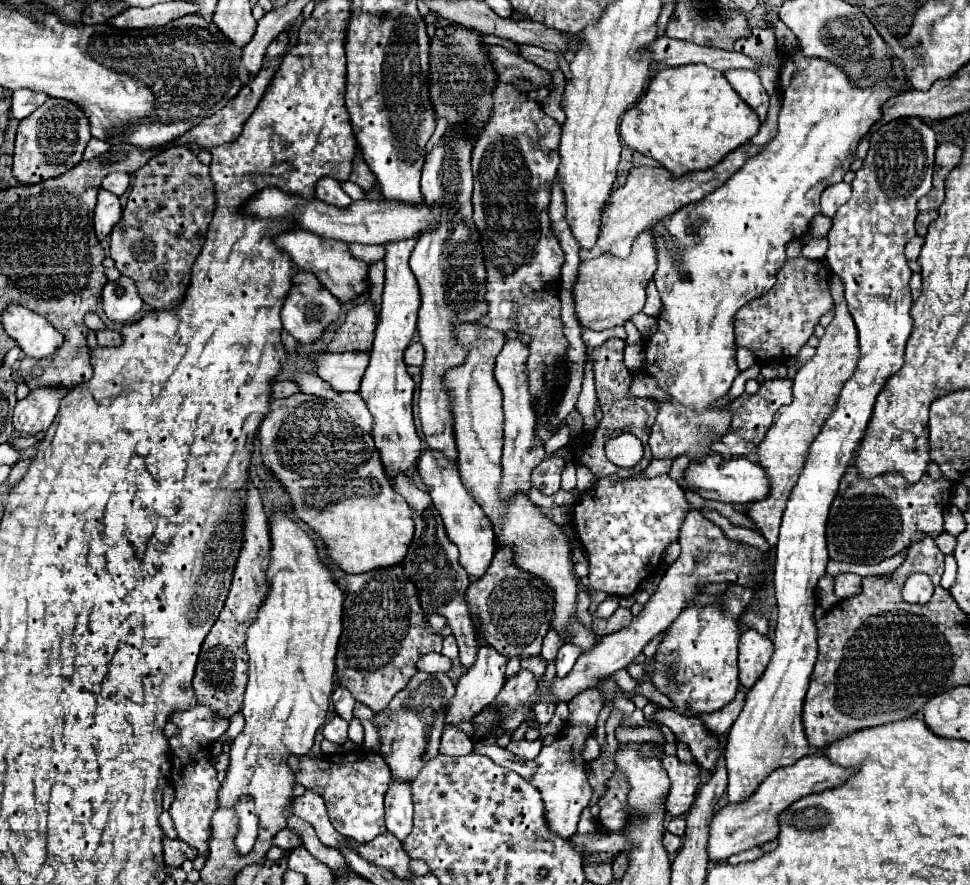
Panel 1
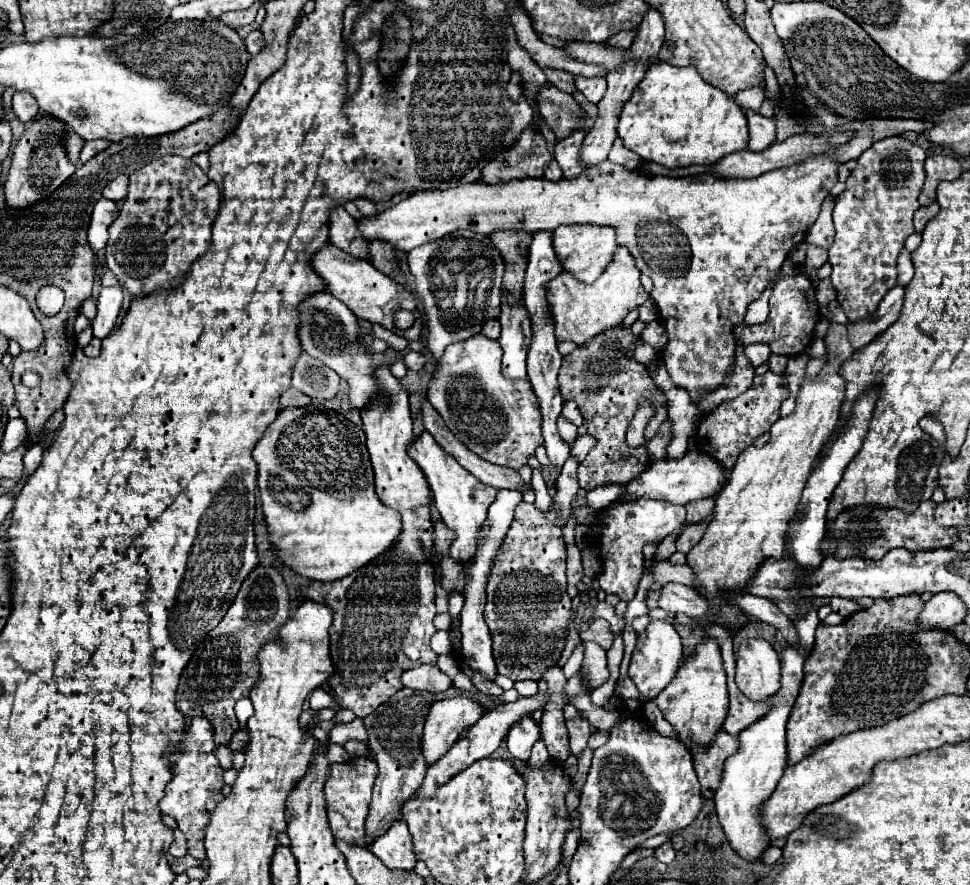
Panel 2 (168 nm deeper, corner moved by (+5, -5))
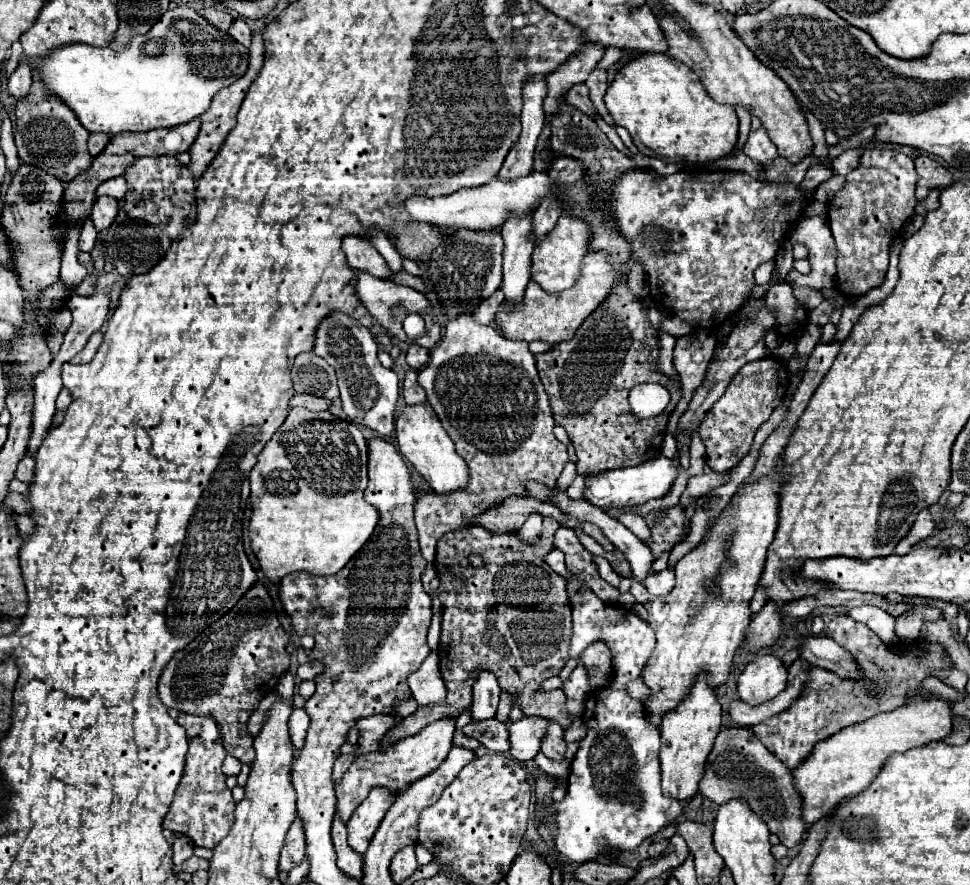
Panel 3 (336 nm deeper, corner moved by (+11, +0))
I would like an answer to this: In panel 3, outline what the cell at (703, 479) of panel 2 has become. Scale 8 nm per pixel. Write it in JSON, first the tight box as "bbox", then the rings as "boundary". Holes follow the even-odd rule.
{"bbox":[584,456,680,508],"boundary":[[[656,456],[652,460],[646,460],[644,464],[638,464],[634,468],[618,468],[612,472],[602,472],[600,476],[590,476],[586,478],[586,494],[584,498],[598,506],[598,508],[616,508],[616,506],[634,506],[634,504],[644,504],[652,498],[662,498],[670,492],[674,480],[678,478],[680,462],[666,458],[666,456]]]}

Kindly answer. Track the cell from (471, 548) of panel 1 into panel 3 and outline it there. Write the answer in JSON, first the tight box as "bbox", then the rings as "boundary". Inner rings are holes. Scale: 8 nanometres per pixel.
{"bbox":[396,406,470,496],"boundary":[[[404,406],[402,414],[398,414],[396,420],[396,442],[400,454],[422,474],[422,478],[438,496],[450,496],[466,490],[470,482],[468,464],[454,450],[454,442],[444,432],[440,420],[430,406]]]}

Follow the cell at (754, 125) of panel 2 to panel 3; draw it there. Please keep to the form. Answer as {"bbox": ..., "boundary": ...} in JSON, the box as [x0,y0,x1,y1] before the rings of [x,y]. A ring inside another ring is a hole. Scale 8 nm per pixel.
{"bbox":[742,126,778,164],"boundary":[[[762,126],[758,130],[752,130],[748,134],[748,140],[746,140],[746,144],[744,144],[742,150],[756,164],[768,164],[768,162],[772,162],[772,156],[778,156],[774,142],[768,138],[766,128],[762,128]]]}

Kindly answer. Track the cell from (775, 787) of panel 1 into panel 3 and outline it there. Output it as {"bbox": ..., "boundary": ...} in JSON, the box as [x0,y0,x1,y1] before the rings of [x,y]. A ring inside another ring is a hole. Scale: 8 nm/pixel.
{"bbox":[792,698,952,824],"boundary":[[[930,698],[900,706],[892,712],[880,712],[818,742],[812,754],[808,754],[808,758],[804,758],[796,770],[792,770],[794,788],[798,790],[802,802],[802,820],[806,824],[814,824],[830,814],[842,798],[860,794],[864,788],[868,788],[890,754],[906,752],[932,740],[944,740],[952,732],[952,716],[952,702],[944,698]]]}

